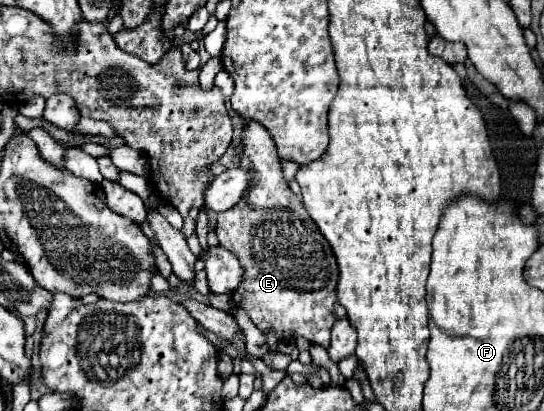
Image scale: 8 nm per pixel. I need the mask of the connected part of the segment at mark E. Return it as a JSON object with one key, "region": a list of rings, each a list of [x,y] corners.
{"region":[[[248,121],[244,127],[244,159],[254,175],[248,199],[218,213],[214,227],[220,245],[230,249],[244,267],[238,305],[262,331],[272,327],[278,339],[306,337],[310,343],[328,347],[334,321],[346,315],[336,299],[338,263],[334,251],[318,229],[314,233],[316,223],[284,181],[274,139],[260,123]]]}

